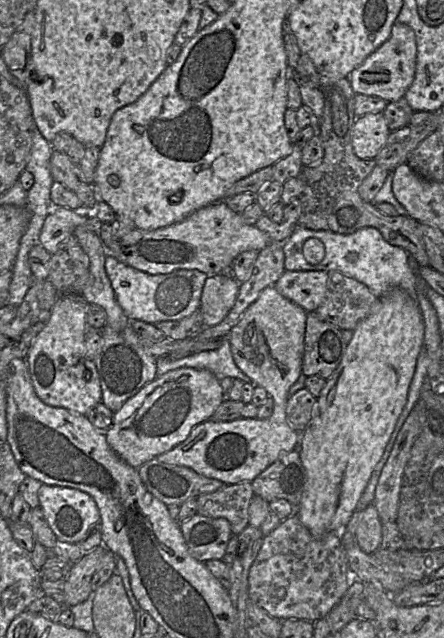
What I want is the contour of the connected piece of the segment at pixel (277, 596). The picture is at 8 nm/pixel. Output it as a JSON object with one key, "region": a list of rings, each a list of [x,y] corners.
{"region":[[[297,514],[285,520],[268,535],[253,561],[248,574],[249,599],[270,616],[315,622],[325,618],[340,602],[352,576],[340,532],[315,538]]]}

